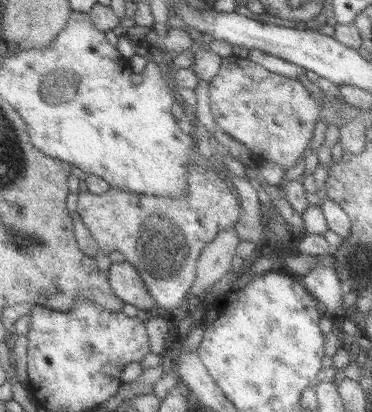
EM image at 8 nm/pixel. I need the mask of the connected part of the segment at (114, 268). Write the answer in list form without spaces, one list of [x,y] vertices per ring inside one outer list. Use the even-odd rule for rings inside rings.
[[[128,262],[113,263],[107,269],[112,294],[124,304],[132,304],[138,313],[156,307],[136,269]]]

